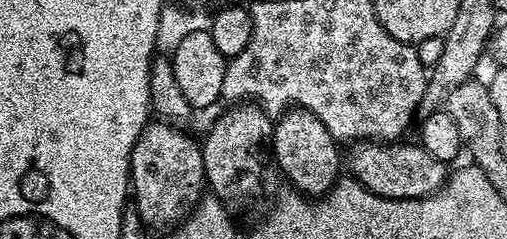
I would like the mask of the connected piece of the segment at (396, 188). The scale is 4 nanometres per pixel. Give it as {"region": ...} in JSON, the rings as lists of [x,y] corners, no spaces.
{"region":[[[359,142],[354,145],[355,148],[351,152],[351,172],[350,175],[354,177],[354,179],[358,180],[363,187],[367,188],[373,194],[377,194],[378,196],[384,196],[385,198],[389,198],[390,200],[420,200],[423,196],[433,196],[436,192],[440,191],[446,185],[447,178],[449,175],[449,168],[446,163],[442,160],[438,160],[437,158],[433,158],[433,154],[429,154],[429,150],[425,150],[423,145],[418,142],[412,142],[412,144],[403,144],[404,142]]]}

